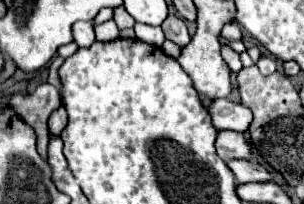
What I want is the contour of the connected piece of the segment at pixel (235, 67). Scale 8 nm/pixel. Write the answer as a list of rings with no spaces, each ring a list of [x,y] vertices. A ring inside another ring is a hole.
[[[222,44],[222,58],[226,60],[226,64],[228,64],[228,68],[230,68],[232,72],[238,72],[238,70],[242,68],[242,62],[240,62],[238,54],[236,54],[228,44]]]

